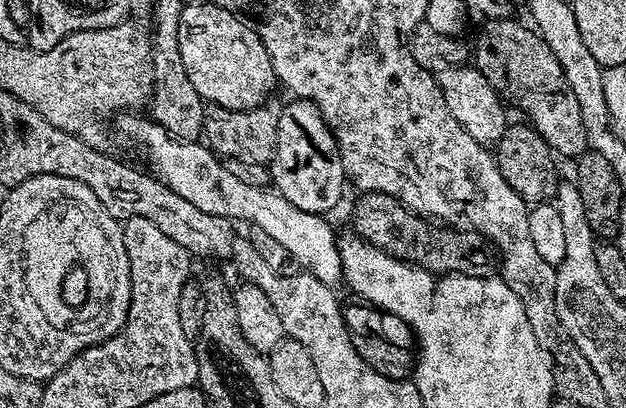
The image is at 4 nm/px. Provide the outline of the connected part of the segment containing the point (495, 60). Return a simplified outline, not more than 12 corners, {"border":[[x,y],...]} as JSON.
{"border":[[482,22],[474,68],[552,154],[589,149],[577,95],[530,24]]}

